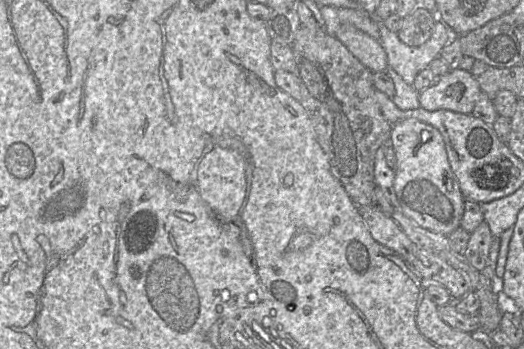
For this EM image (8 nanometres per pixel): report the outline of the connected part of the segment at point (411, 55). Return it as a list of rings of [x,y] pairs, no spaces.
[[[378,21],[380,39],[379,42],[387,55],[388,69],[394,70],[409,85],[412,85],[416,75],[428,68],[430,62],[440,55],[442,48],[448,44],[451,39],[451,33],[446,25],[441,21],[435,22],[431,37],[421,46],[408,46],[403,43],[397,33],[390,31],[382,21]]]

